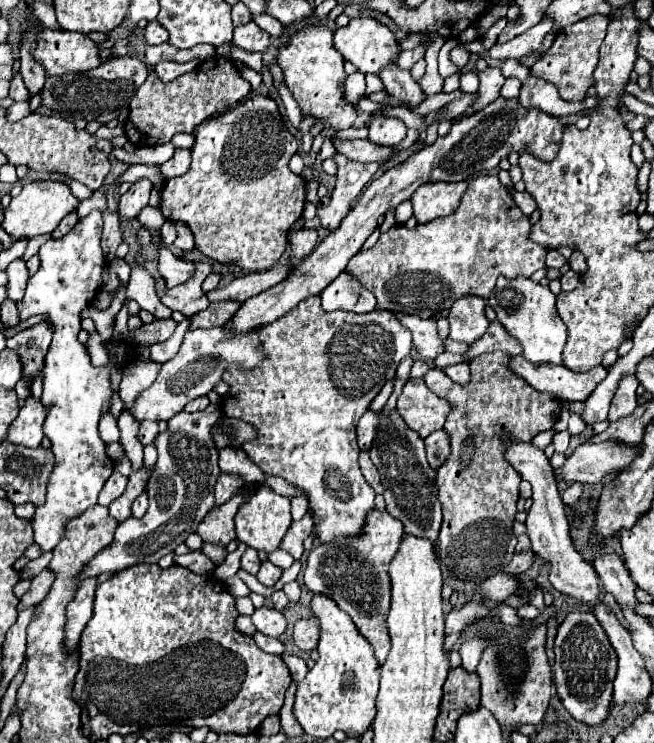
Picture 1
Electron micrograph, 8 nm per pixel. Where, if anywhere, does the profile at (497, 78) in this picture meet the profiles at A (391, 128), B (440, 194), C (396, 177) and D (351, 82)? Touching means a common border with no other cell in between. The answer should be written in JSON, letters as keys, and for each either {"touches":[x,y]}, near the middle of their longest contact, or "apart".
{"A":"apart","B":"apart","C":{"touches":[482,108]},"D":"apart"}

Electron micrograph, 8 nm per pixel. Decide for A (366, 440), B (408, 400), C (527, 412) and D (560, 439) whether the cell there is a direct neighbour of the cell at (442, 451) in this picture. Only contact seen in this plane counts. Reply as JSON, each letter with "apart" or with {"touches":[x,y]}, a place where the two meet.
{"A":"apart","B":{"touches":[432,432]},"C":{"touches":[449,448]},"D":"apart"}

